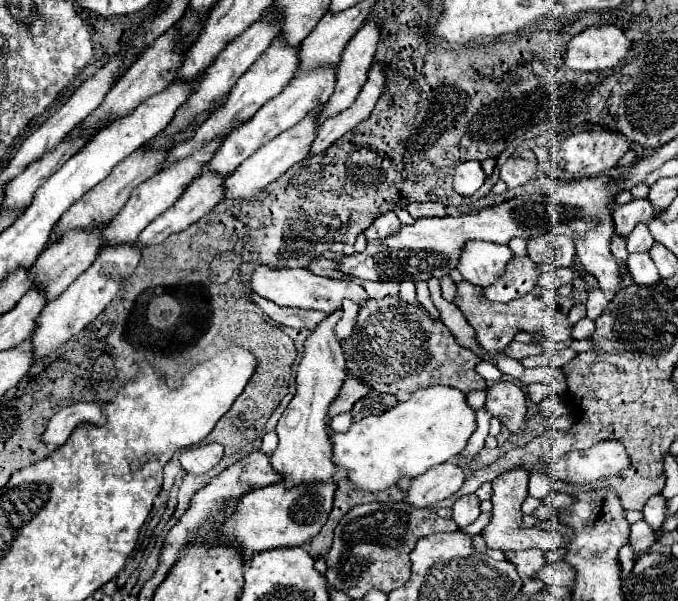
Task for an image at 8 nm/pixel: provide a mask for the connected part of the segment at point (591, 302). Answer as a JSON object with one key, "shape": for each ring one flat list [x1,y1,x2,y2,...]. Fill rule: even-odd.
{"shape":[[597,286,591,288,589,290,589,300,587,300,587,318,595,320,603,312,605,306,607,306,607,298,605,298,603,290,599,290]]}

